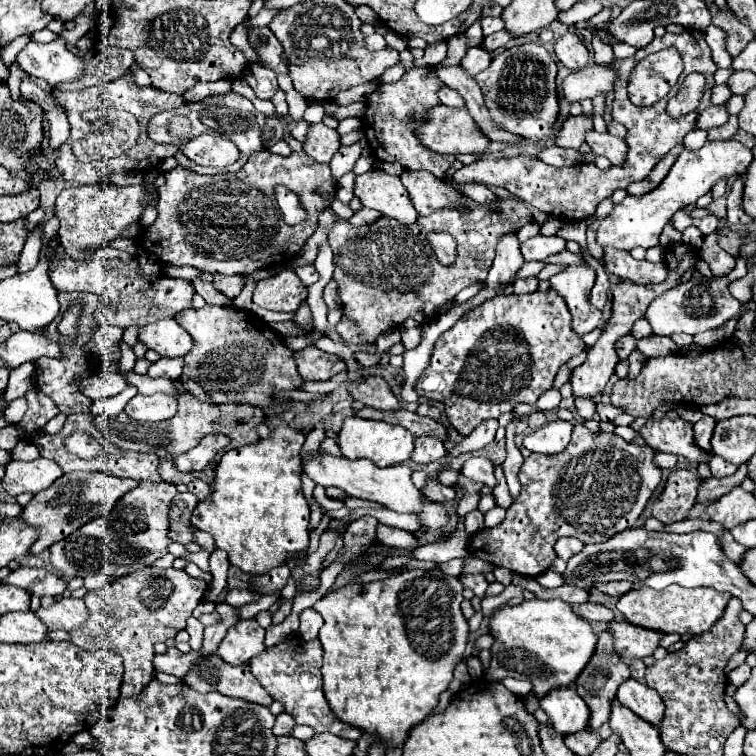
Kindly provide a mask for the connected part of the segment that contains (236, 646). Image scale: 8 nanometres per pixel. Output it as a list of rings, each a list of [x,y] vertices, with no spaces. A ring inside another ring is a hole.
[[[239,621],[227,631],[217,653],[231,665],[247,665],[253,657],[265,651],[265,629],[255,621]]]

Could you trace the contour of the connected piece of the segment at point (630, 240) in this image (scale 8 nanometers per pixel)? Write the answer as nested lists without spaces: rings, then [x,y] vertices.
[[[707,141],[697,151],[683,149],[683,153],[677,157],[671,171],[667,173],[667,177],[661,181],[657,189],[639,197],[627,195],[621,203],[613,207],[611,215],[599,223],[597,243],[601,247],[615,247],[615,249],[625,249],[625,251],[631,251],[633,247],[643,247],[643,249],[657,247],[659,235],[663,227],[667,225],[667,221],[673,217],[673,213],[695,203],[697,197],[711,191],[711,187],[721,177],[731,179],[737,175],[745,175],[751,161],[753,161],[751,149],[747,149],[739,141]]]

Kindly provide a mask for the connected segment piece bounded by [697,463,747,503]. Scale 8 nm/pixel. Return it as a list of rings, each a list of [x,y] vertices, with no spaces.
[[[743,463],[733,475],[725,477],[725,479],[705,479],[699,487],[699,497],[697,503],[709,503],[715,501],[719,497],[723,497],[725,493],[729,493],[733,487],[741,485],[741,481],[747,477],[747,463]]]

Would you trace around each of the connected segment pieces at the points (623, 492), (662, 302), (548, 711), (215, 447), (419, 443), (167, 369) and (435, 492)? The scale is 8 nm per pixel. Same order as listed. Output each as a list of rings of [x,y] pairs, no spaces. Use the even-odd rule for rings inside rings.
[[[577,423],[573,427],[571,443],[565,447],[565,451],[561,451],[561,455],[531,453],[531,457],[523,461],[519,471],[521,493],[507,509],[505,521],[493,529],[483,529],[475,537],[471,537],[469,551],[479,559],[489,561],[491,565],[507,567],[509,571],[525,577],[537,577],[545,573],[557,559],[553,551],[555,539],[577,537],[585,545],[603,543],[615,533],[633,527],[633,523],[643,513],[651,493],[661,481],[661,469],[653,463],[653,457],[655,451],[649,445],[639,447],[635,443],[627,443],[615,433],[593,433],[583,423]]]
[[[737,257],[735,269],[727,275],[727,277],[719,277],[719,279],[689,279],[687,283],[681,283],[675,289],[665,291],[663,295],[655,297],[651,301],[651,305],[647,307],[645,319],[651,323],[655,335],[671,335],[671,333],[701,333],[707,329],[717,329],[719,325],[723,325],[725,321],[729,321],[731,317],[735,317],[739,313],[741,303],[729,293],[729,283],[743,277],[747,273],[747,265],[741,257]]]
[[[559,687],[549,691],[543,699],[539,699],[541,709],[549,717],[549,723],[565,733],[577,733],[585,731],[585,723],[589,721],[589,709],[585,707],[585,701],[577,695],[575,687]]]
[[[209,435],[209,439],[201,439],[193,449],[173,457],[173,463],[179,471],[201,471],[207,463],[217,455],[219,449],[227,445],[227,439],[221,435]]]
[[[417,437],[415,439],[415,451],[411,455],[411,459],[415,463],[433,463],[433,461],[439,461],[447,455],[445,447],[443,447],[443,441],[437,439],[437,437]]]
[[[159,359],[155,363],[151,363],[151,367],[147,369],[149,377],[165,377],[165,379],[179,379],[181,377],[181,369],[183,369],[183,359]]]
[[[429,479],[421,491],[425,497],[429,497],[431,501],[437,501],[437,503],[447,503],[447,501],[455,499],[455,489],[441,485],[437,479]]]

